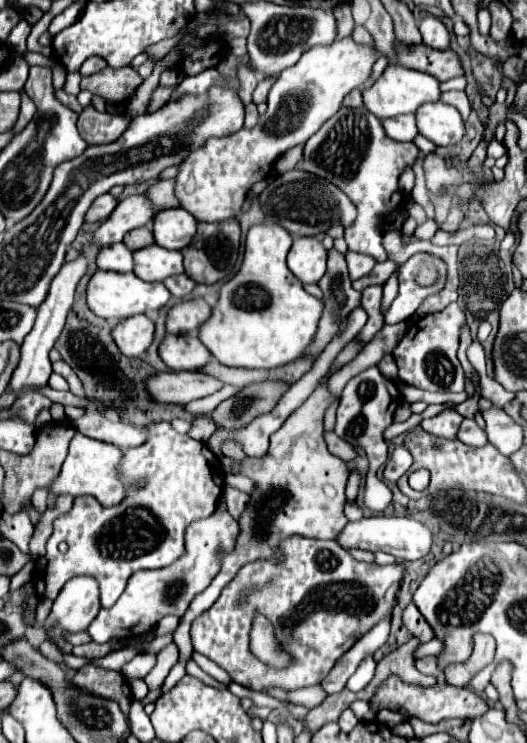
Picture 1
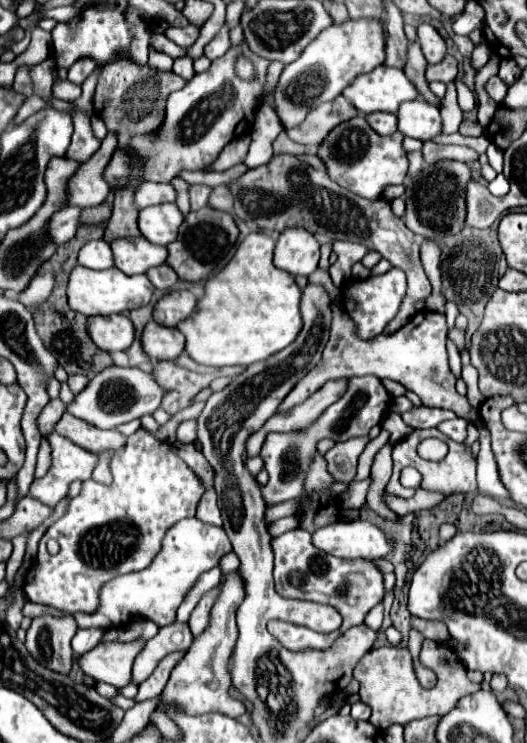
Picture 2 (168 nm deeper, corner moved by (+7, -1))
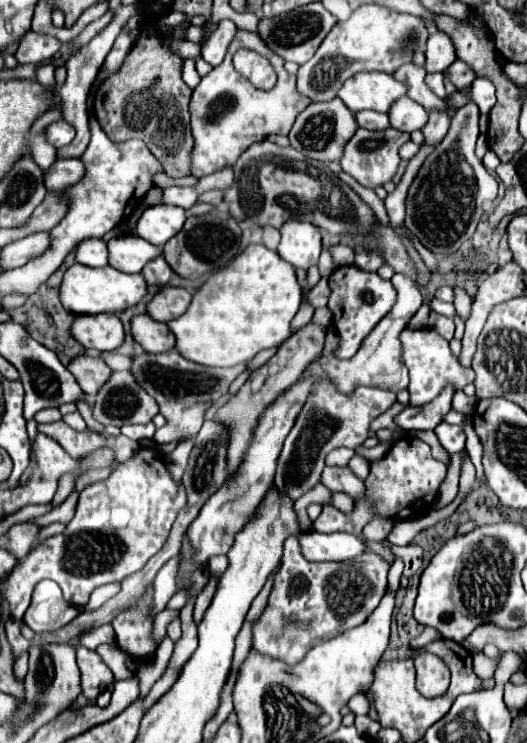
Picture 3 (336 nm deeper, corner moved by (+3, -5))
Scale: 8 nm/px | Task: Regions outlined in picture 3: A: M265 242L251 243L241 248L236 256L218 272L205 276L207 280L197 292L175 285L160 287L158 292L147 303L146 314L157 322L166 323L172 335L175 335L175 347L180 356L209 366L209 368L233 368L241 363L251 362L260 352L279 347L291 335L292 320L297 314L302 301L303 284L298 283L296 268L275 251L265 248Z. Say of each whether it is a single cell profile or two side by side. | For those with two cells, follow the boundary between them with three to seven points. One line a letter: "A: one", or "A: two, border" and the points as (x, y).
A: two, border (192, 292), (186, 309), (166, 323)

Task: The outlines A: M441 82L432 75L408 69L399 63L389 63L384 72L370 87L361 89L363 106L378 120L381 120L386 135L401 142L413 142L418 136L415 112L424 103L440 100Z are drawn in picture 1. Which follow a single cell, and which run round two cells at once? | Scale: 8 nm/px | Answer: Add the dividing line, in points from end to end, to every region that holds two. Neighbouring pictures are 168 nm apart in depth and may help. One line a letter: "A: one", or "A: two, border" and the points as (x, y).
A: two, border (414, 114), (403, 113), (381, 120)

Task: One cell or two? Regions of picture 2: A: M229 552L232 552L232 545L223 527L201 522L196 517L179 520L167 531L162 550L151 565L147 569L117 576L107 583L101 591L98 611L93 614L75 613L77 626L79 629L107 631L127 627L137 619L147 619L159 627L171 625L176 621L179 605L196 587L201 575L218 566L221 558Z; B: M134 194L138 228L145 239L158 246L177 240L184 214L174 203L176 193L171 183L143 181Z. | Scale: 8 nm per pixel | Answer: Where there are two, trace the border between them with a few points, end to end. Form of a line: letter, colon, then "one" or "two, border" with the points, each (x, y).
A: one
B: two, border (173, 203), (170, 201), (156, 203), (137, 212)

